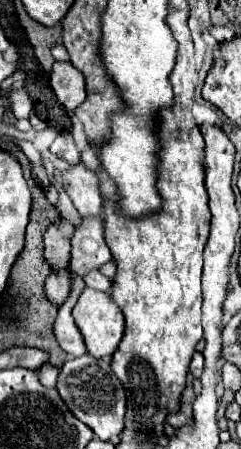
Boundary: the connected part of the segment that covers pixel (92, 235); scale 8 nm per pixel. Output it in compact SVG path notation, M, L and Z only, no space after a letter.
M102 216L84 218L72 236L70 252L70 272L84 276L92 268L100 268L104 262L112 260L112 254L104 242Z

